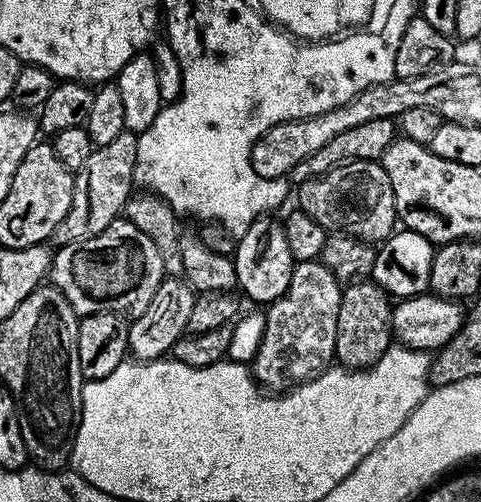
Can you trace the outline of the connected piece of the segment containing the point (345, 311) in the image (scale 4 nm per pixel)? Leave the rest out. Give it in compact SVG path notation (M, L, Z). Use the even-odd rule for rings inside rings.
M368 278L349 283L341 291L338 306L338 334L336 335L337 365L359 370L369 368L382 358L384 351L393 343L392 309L393 301L387 292Z

